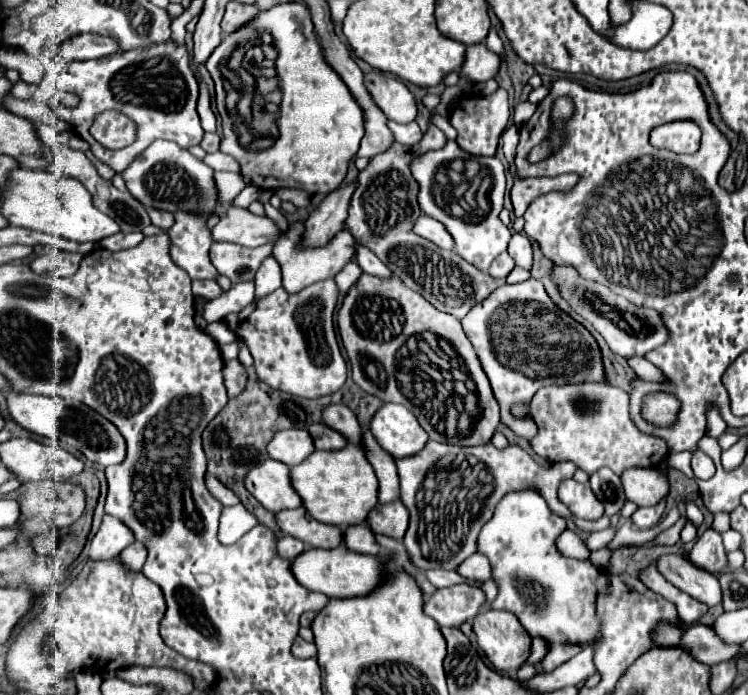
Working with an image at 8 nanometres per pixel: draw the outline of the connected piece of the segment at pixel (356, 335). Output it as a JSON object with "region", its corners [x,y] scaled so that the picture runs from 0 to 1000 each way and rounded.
{"region":[[[485,393],[477,410],[461,424],[453,445],[453,479],[472,528],[472,548],[488,565],[496,565],[509,577],[536,580],[549,588],[574,632],[614,643],[638,643],[656,635],[667,614],[667,583],[614,459],[584,447],[571,430],[541,413],[531,399],[509,404],[507,399]]]}

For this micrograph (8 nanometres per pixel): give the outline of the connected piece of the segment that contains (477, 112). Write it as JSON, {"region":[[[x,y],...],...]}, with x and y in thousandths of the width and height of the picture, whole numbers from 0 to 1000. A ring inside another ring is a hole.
{"region":[[[664,128],[656,137],[616,137],[611,145],[606,163],[603,163],[603,180],[611,186],[614,197],[611,206],[619,217],[632,220],[635,226],[659,226],[667,209],[667,197],[678,183],[680,174],[680,148],[678,148],[678,131]]]}

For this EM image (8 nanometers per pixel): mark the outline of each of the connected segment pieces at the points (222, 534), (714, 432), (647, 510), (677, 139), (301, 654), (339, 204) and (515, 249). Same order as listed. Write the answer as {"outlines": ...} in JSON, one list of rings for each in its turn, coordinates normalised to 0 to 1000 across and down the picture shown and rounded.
{"outlines":[[[[320,724],[314,729],[301,729],[293,750],[293,778],[301,784],[314,781],[322,770],[344,755],[344,747]]],[[[945,586],[945,626],[948,629],[961,629],[969,617],[972,617],[972,609],[967,606],[961,588],[956,586]]],[[[889,718],[881,721],[878,727],[873,727],[873,729],[854,729],[854,732],[846,738],[844,750],[846,750],[854,761],[868,761],[868,758],[873,758],[873,755],[881,753],[886,735],[889,735]]],[[[902,174],[870,188],[870,209],[902,220],[929,220],[934,214],[937,188],[924,174]]],[[[402,917],[394,919],[392,925],[392,942],[397,948],[410,948],[410,945],[421,945],[421,925],[410,925]]],[[[475,258],[472,263],[448,272],[429,289],[429,295],[408,318],[408,341],[405,341],[408,353],[429,355],[448,335],[453,335],[459,329],[464,301],[467,301],[467,292],[469,292],[469,283],[472,283],[477,266],[480,263]]],[[[686,335],[683,347],[680,347],[678,364],[686,370],[686,376],[689,376],[694,384],[710,390],[710,384],[713,384],[713,355],[710,355],[710,347],[707,347],[705,338],[699,338],[699,335]]]]}

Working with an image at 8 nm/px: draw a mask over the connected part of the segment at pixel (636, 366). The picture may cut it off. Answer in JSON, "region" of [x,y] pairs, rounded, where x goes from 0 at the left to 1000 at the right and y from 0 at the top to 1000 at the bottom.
{"region":[[[846,514],[846,517],[841,517],[841,525],[844,525],[844,531],[846,531],[846,534],[860,545],[860,548],[889,551],[889,540],[886,540],[876,525],[870,525],[865,517]]]}

